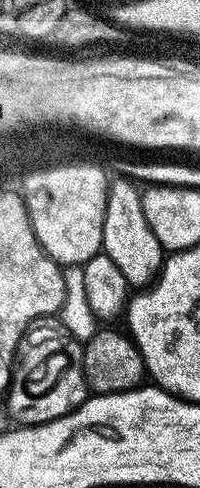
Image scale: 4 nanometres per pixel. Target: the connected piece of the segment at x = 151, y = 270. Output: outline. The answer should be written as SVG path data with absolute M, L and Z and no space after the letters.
M117 179L108 185L106 222L102 226L102 252L122 270L128 285L140 290L159 277L166 259L166 249L160 245L158 238L154 238L154 230L150 230L150 222L146 222L146 214L142 214L141 189L131 179Z

